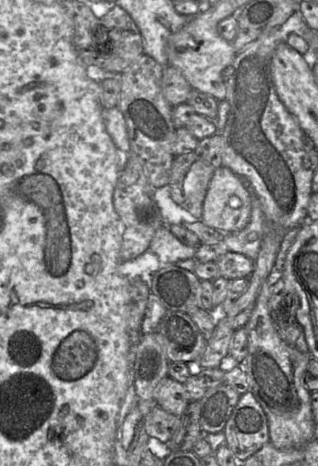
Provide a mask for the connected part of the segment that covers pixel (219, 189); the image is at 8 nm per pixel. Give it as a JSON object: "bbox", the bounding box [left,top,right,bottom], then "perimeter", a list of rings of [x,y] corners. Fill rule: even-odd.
{"bbox":[201,167,252,232],"perimeter":[[[219,167],[210,181],[201,220],[213,229],[238,232],[250,221],[252,196],[241,177],[227,167]]]}

